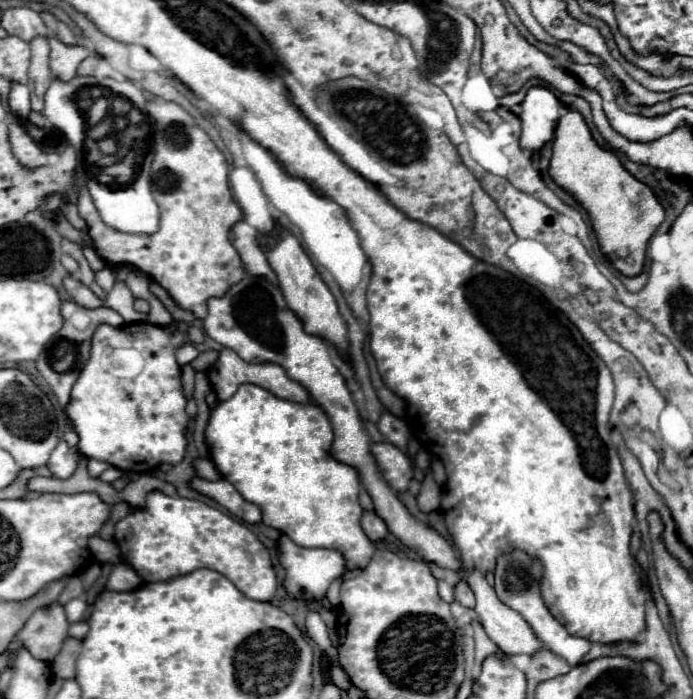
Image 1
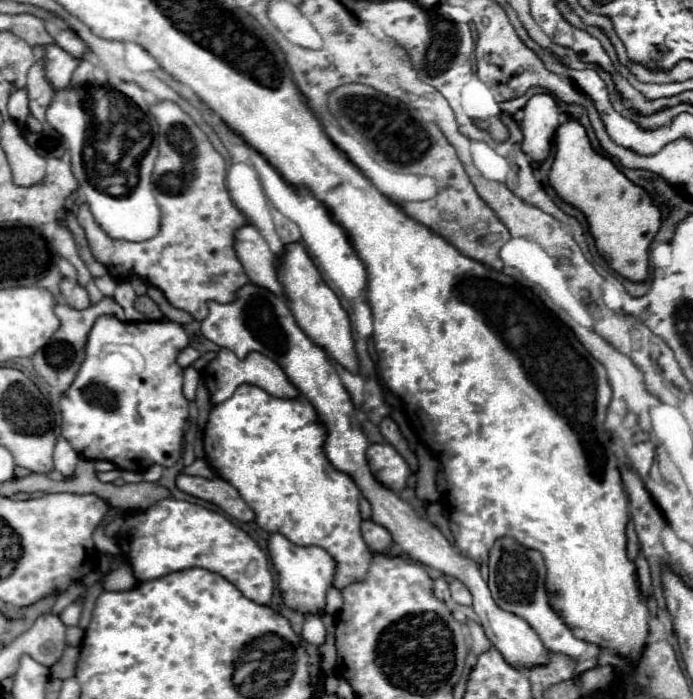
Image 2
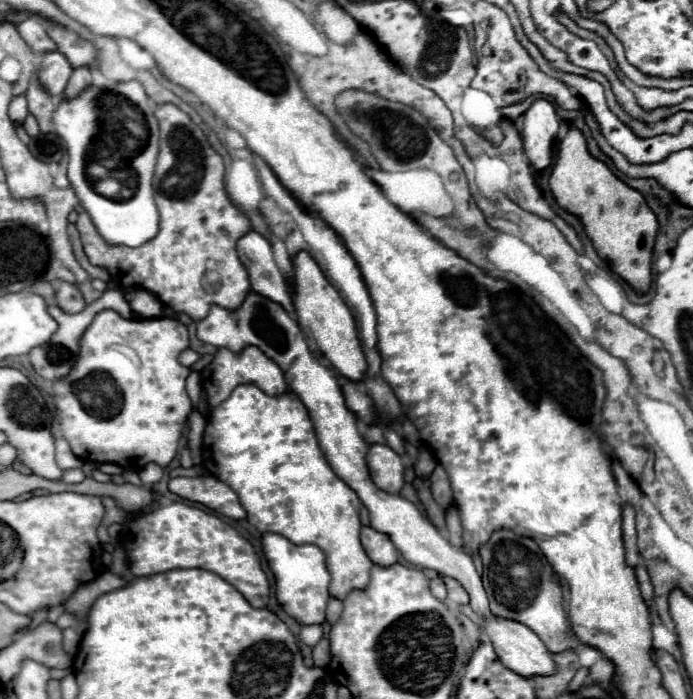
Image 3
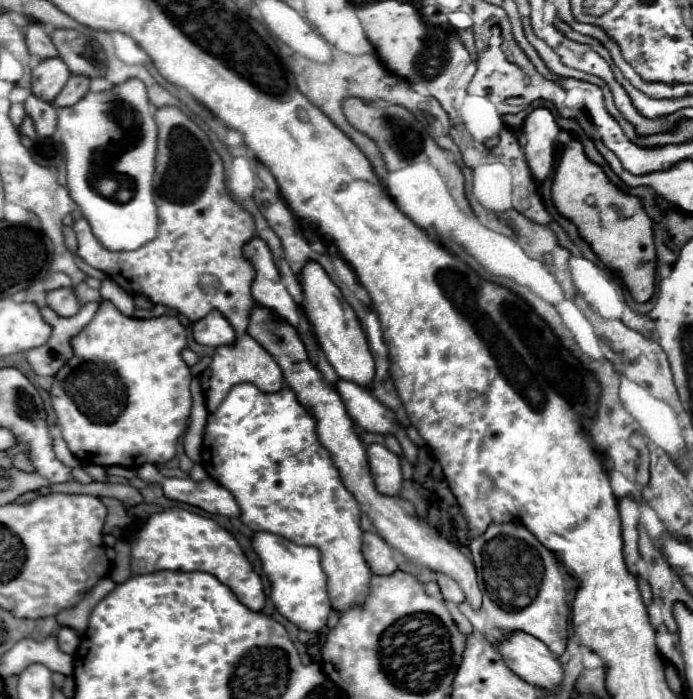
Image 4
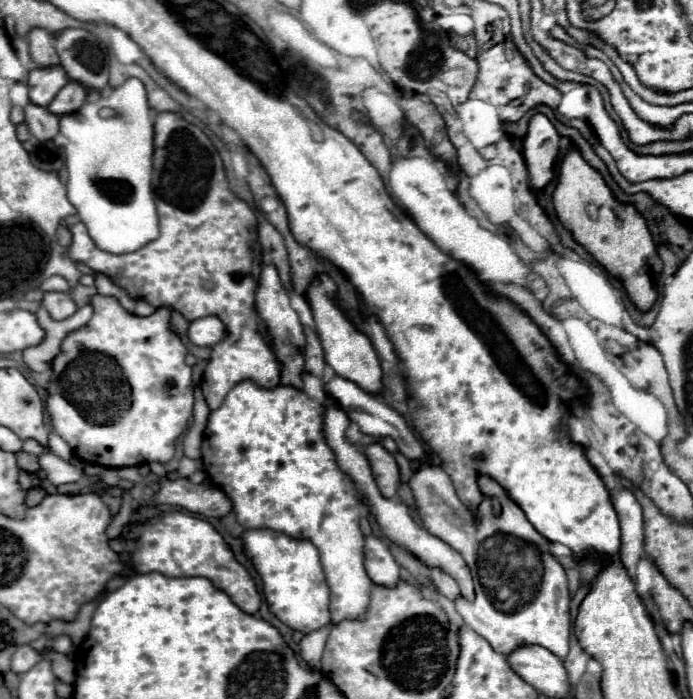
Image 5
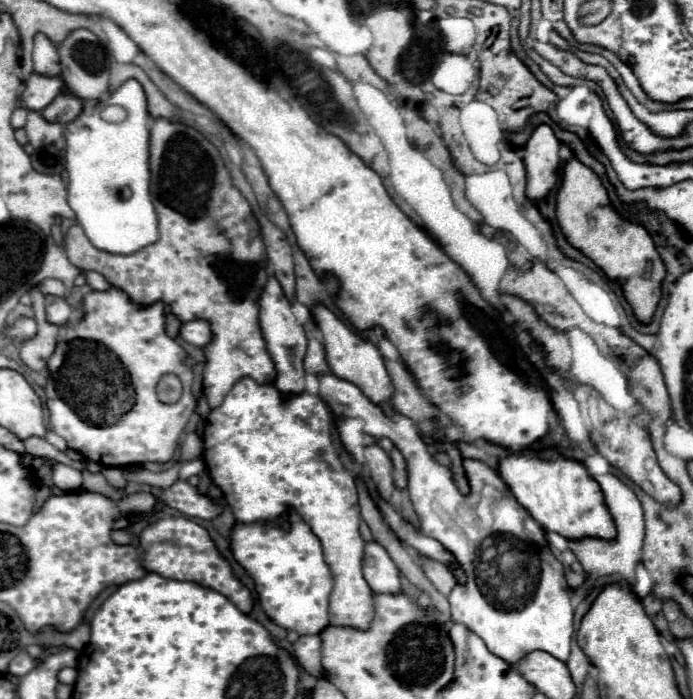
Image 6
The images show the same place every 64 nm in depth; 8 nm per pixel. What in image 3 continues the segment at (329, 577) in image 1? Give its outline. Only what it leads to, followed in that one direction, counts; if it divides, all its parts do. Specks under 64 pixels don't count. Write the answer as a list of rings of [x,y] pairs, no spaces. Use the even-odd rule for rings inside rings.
[[[264,534],[262,548],[270,570],[276,576],[276,596],[282,604],[284,612],[296,618],[300,624],[322,624],[326,618],[326,604],[328,604],[328,584],[330,572],[326,568],[326,556],[318,546],[306,544],[296,546],[280,534]]]

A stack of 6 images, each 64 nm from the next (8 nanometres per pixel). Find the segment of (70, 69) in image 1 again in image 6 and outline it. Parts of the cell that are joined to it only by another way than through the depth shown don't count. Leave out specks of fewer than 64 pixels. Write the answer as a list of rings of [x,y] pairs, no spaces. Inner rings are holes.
[[[34,72],[26,80],[26,90],[22,94],[24,106],[28,110],[42,110],[58,96],[62,88],[64,88],[64,80],[60,76],[42,76]]]

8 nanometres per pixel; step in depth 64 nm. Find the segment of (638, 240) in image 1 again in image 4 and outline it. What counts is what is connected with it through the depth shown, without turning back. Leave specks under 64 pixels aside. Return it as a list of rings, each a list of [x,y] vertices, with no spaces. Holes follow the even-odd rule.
[[[572,138],[562,150],[552,182],[552,202],[562,216],[570,218],[578,226],[582,238],[592,246],[594,254],[610,270],[622,274],[622,282],[628,286],[634,300],[650,300],[656,272],[652,218],[646,214],[640,198],[614,186],[606,172],[588,160],[578,138]]]

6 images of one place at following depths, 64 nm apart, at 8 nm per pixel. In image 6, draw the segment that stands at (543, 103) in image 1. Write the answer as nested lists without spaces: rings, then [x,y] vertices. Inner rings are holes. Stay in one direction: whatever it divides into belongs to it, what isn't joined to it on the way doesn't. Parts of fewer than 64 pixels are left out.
[[[538,124],[524,146],[526,164],[526,194],[530,200],[542,200],[558,180],[558,148],[560,142],[548,124]]]

